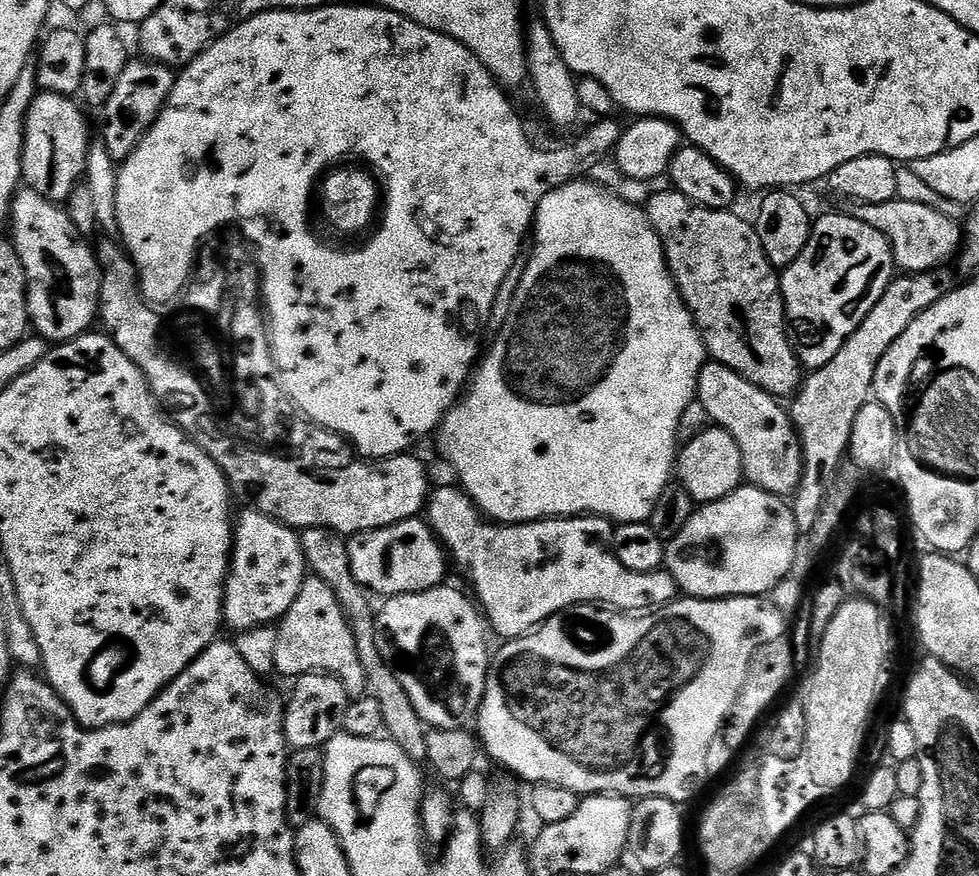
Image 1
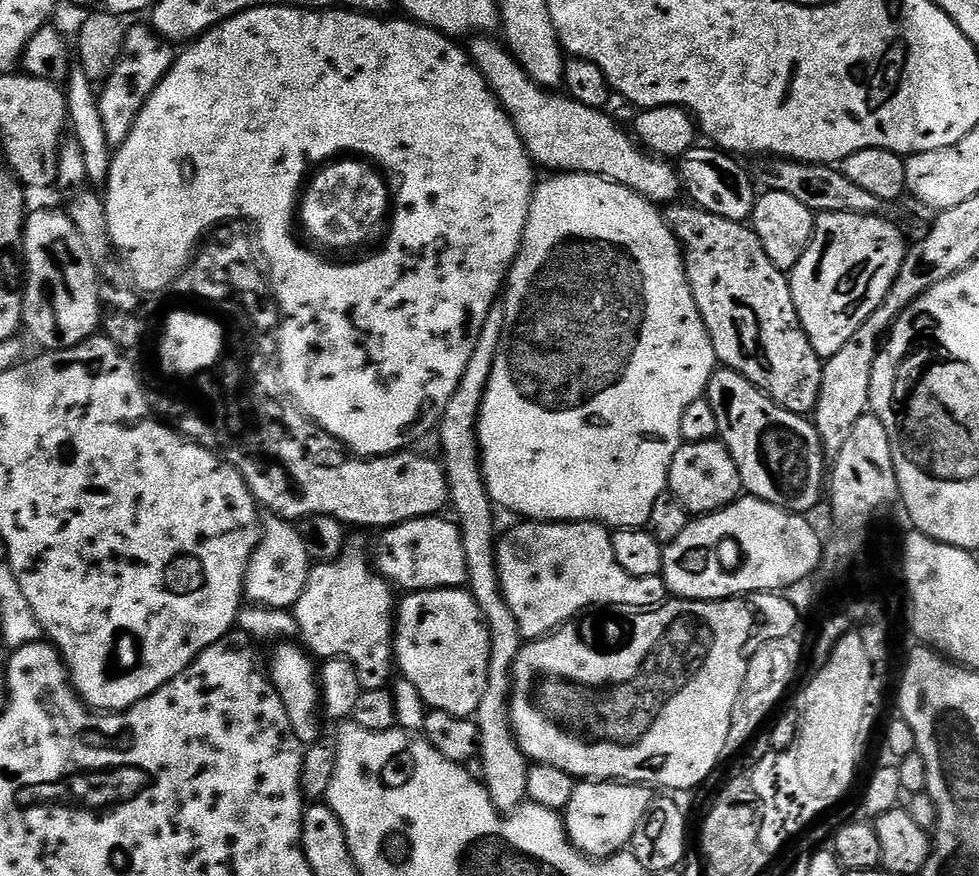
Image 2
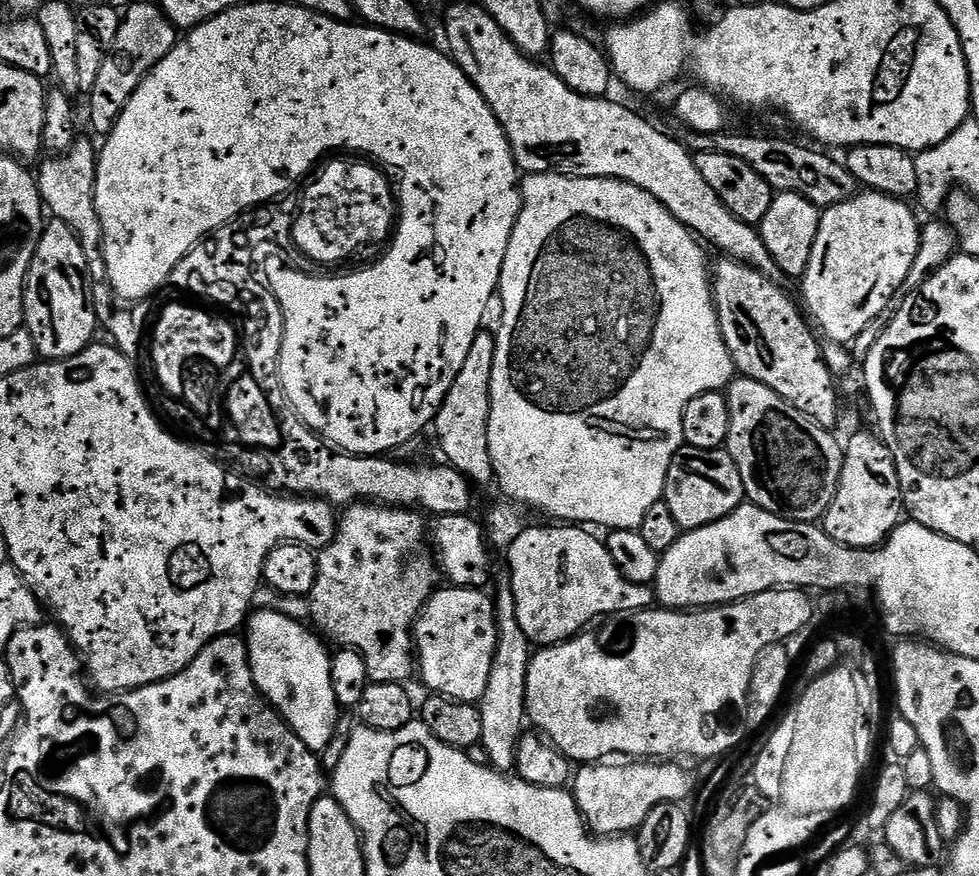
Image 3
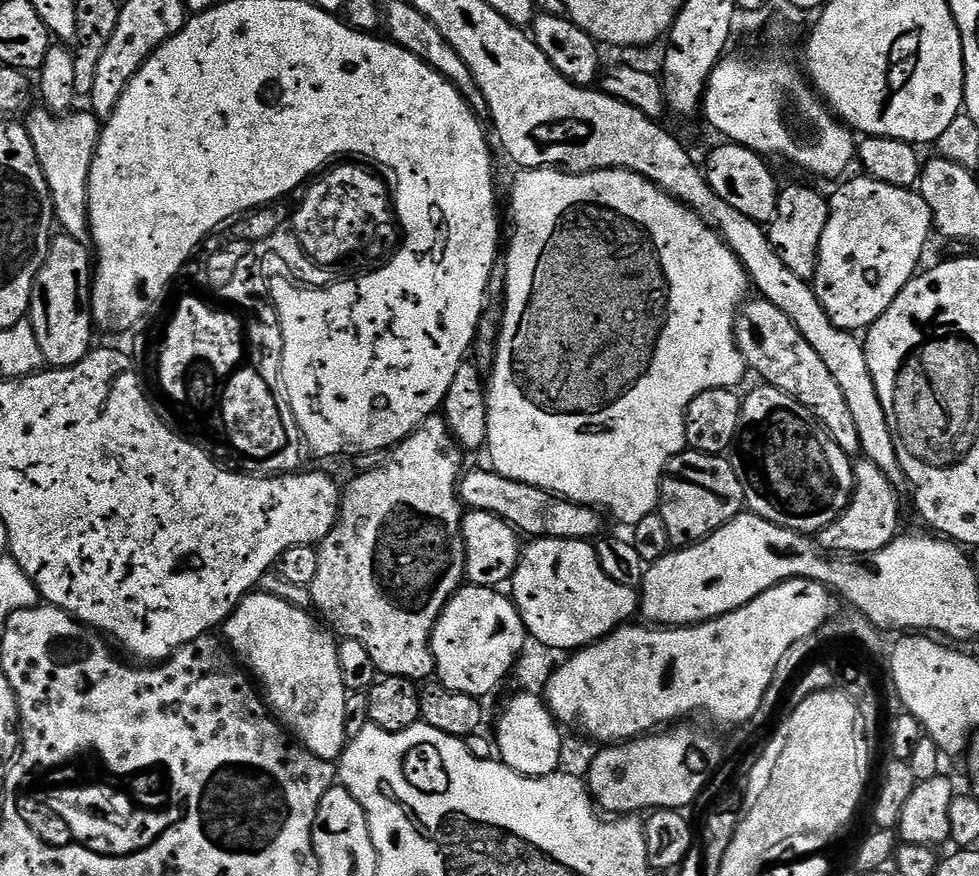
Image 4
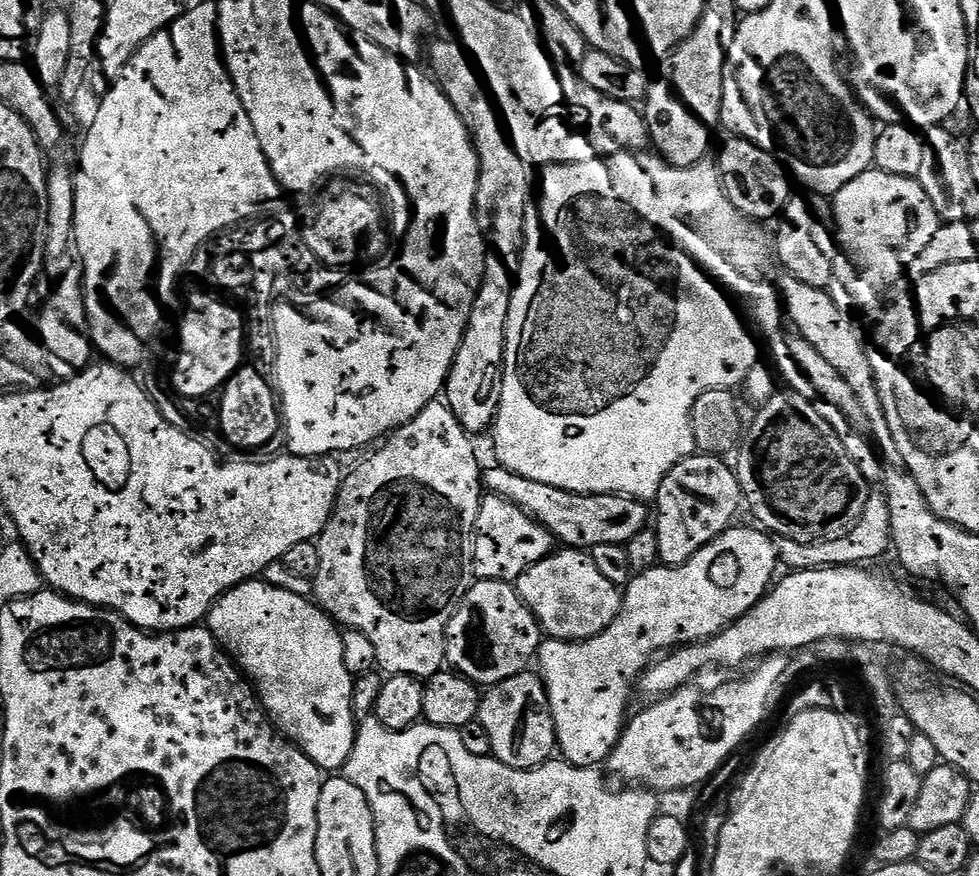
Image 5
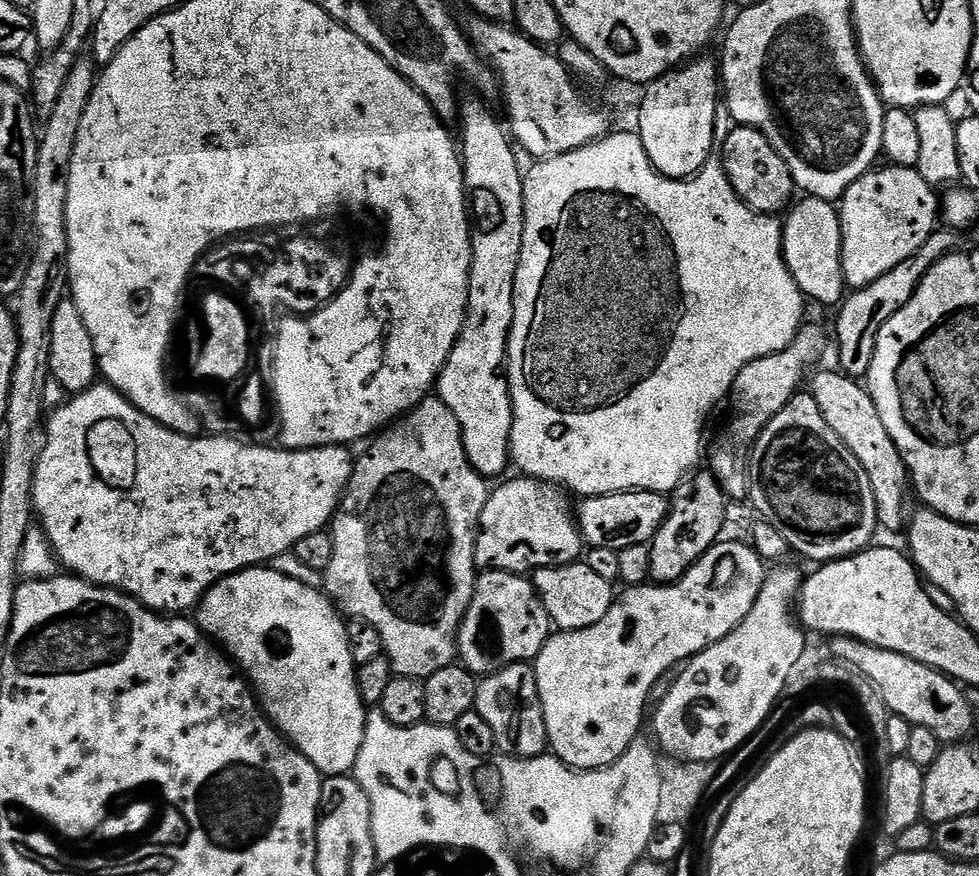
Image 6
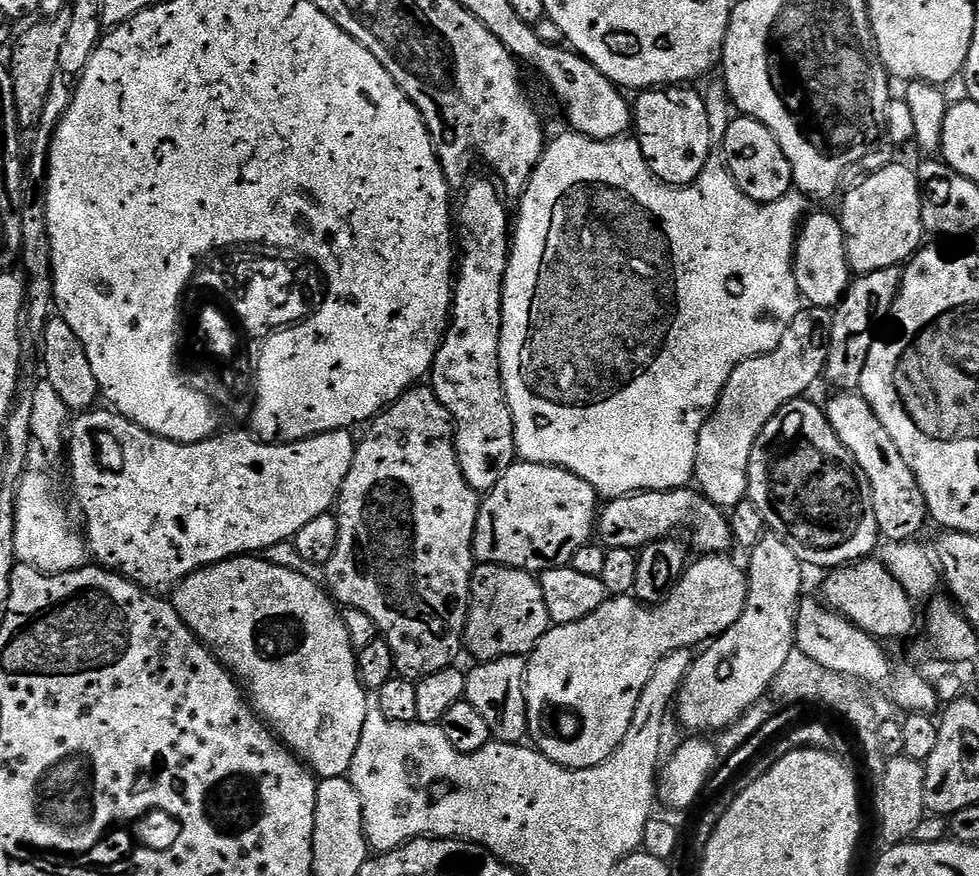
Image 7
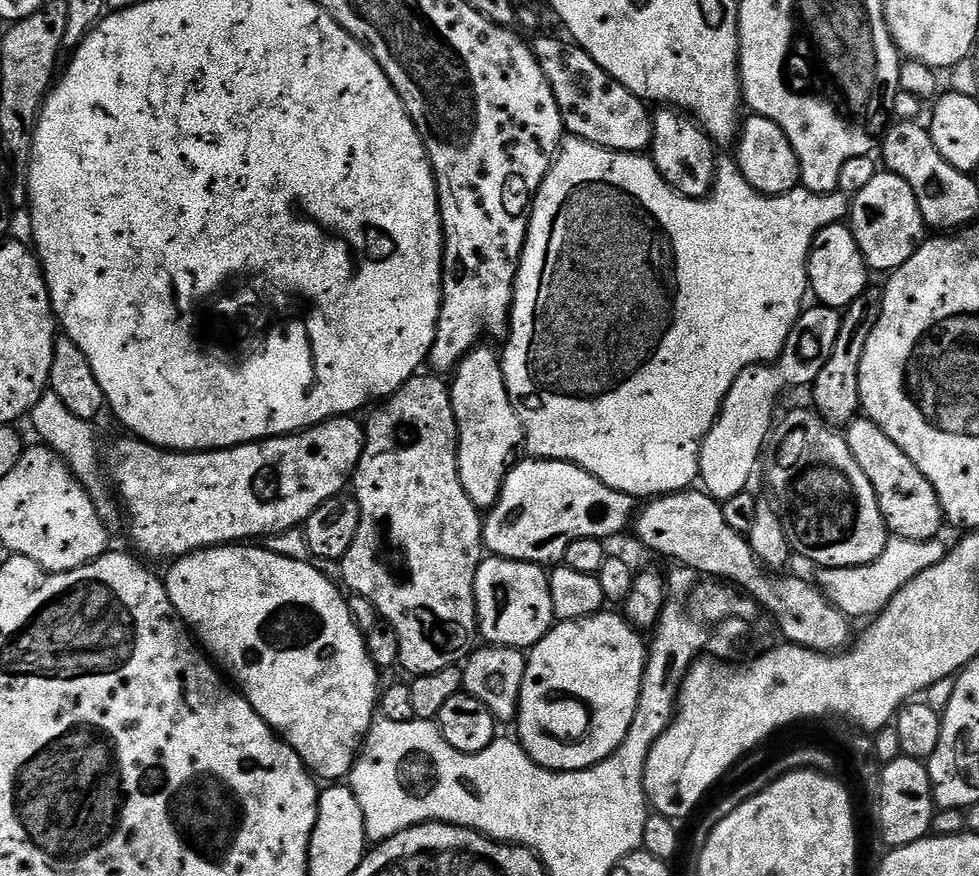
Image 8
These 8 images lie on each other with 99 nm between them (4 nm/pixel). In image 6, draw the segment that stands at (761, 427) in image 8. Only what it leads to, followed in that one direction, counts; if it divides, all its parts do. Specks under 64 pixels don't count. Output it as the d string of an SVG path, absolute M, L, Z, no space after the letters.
M806 322L801 325L798 334L786 350L775 352L766 358L755 359L739 372L729 399L733 411L720 440L710 454L708 465L712 475L716 477L731 501L747 499L748 481L747 477L742 475L741 466L762 430L769 424L770 418L799 391L798 386L806 372L825 354L827 348L829 351L830 338L829 335L827 338L825 330L818 324Z

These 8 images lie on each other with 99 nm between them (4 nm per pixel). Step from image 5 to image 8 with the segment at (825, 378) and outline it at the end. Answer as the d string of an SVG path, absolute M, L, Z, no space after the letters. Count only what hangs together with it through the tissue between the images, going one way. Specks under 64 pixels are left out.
M857 418L847 425L846 439L850 446L850 454L854 454L854 462L862 466L862 474L870 478L870 486L874 486L874 494L878 498L878 506L888 523L891 535L910 538L911 540L935 540L941 535L940 527L945 527L944 511L938 502L938 494L934 494L934 486L926 482L922 470L886 438L884 431L875 422L867 418Z

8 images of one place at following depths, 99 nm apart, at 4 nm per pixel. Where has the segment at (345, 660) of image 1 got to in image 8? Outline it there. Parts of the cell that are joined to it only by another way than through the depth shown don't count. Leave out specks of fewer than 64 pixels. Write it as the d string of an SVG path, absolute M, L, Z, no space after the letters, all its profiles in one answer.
M417 374L409 378L399 390L377 407L380 409L369 418L368 424L366 420L364 449L354 473L354 488L356 484L354 498L358 502L358 510L360 511L358 534L354 534L354 542L350 542L350 550L346 550L343 560L339 561L340 576L345 584L343 584L343 587L351 595L361 596L370 601L376 608L379 619L385 624L394 626L394 630L398 634L398 646L400 647L399 667L412 672L413 677L434 674L443 668L459 665L469 655L470 649L473 647L472 639L477 639L478 636L474 582L476 581L476 571L480 561L485 559L486 556L481 509L476 508L474 502L470 502L470 498L460 481L458 458L456 457L458 433L456 430L456 415L452 409L452 393L449 385L445 381L444 384L440 381L443 379L439 375L424 375Z

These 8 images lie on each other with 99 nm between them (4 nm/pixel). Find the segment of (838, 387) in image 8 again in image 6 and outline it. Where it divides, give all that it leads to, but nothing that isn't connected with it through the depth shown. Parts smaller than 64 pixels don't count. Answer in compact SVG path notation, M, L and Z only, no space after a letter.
M937 230L930 234L930 238L906 262L898 262L894 270L882 274L870 286L849 291L839 305L840 313L836 316L836 338L834 334L834 352L840 355L839 371L853 378L867 377L870 370L870 362L874 358L874 346L876 335L882 330L882 326L894 313L906 306L910 298L916 293L916 287L922 282L922 278L938 263L943 256L957 251L961 247L961 233L956 230Z

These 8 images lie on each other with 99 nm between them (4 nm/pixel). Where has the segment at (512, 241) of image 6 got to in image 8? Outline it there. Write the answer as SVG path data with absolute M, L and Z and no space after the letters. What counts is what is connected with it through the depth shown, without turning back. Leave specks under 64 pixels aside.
M477 346L460 360L450 380L452 409L458 433L458 470L460 481L474 506L493 508L498 502L504 479L517 459L516 451L525 443L524 427L510 402L504 381L504 365L492 348Z

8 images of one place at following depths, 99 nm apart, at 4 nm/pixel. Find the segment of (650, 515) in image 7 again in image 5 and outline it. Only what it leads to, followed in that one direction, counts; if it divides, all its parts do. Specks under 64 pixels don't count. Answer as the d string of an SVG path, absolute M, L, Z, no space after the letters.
M493 466L485 467L482 472L482 484L493 496L500 496L503 500L518 507L552 535L553 541L559 542L564 548L590 550L599 544L627 544L634 534L641 532L649 523L650 508L643 500L634 500L630 496L585 496L583 492L567 492L554 486L546 486L546 482L534 482L530 478L522 478L514 474L509 468Z

